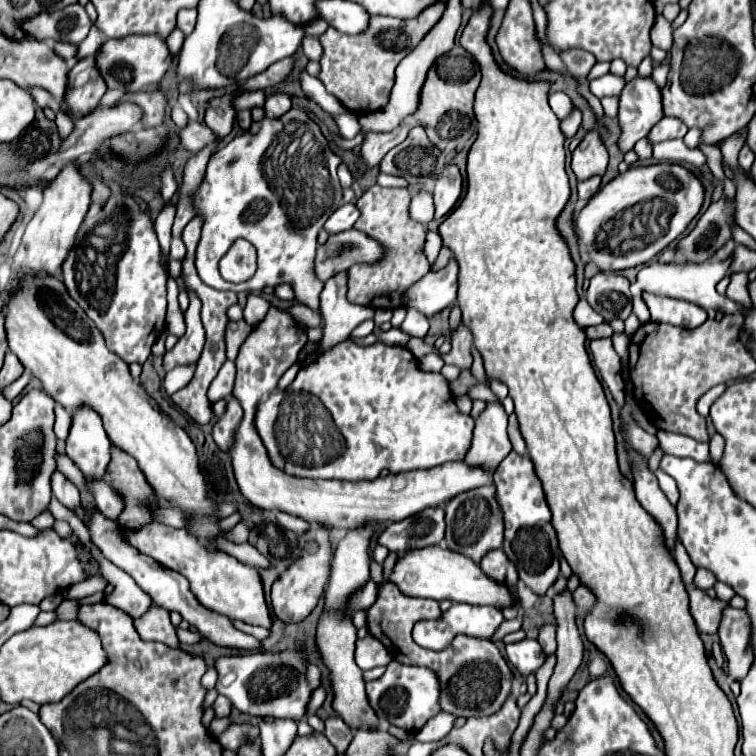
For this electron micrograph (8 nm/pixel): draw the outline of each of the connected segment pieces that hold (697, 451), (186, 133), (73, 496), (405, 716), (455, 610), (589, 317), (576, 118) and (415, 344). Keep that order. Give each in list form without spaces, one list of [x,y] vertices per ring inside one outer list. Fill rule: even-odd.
[[[659,431],[657,433],[657,439],[659,439],[661,449],[665,453],[669,453],[669,455],[675,455],[675,457],[691,457],[697,463],[711,461],[709,459],[709,445],[707,443],[699,443],[699,441],[693,441],[691,437],[666,431]]]
[[[189,121],[187,127],[183,127],[179,131],[179,139],[181,139],[181,147],[187,151],[199,151],[203,145],[213,145],[215,135],[211,135],[213,131],[207,125],[201,125],[197,121]]]
[[[55,471],[51,475],[51,487],[53,487],[53,497],[57,497],[65,507],[79,507],[81,497],[79,497],[79,489],[61,473]]]
[[[397,661],[387,665],[383,677],[367,683],[367,697],[381,723],[397,725],[409,733],[419,731],[439,709],[439,679],[427,667],[409,667]]]
[[[453,603],[449,611],[445,611],[435,621],[419,621],[413,627],[413,639],[419,647],[441,651],[447,649],[449,643],[455,639],[455,635],[469,635],[477,639],[491,639],[493,633],[499,629],[499,625],[505,621],[501,611],[497,607],[481,607],[481,605],[467,605],[467,603]]]
[[[581,299],[579,305],[575,307],[575,321],[581,325],[581,327],[591,327],[591,325],[599,325],[603,321],[603,317],[599,317],[591,305],[587,303],[587,299]]]
[[[573,107],[573,113],[569,113],[569,115],[561,121],[561,131],[565,133],[567,139],[571,139],[571,137],[577,133],[579,125],[581,125],[581,111],[579,111],[577,107]]]
[[[412,338],[407,344],[407,348],[417,359],[420,359],[429,353],[437,353],[437,355],[439,355],[439,349],[435,346],[427,345],[424,339]]]

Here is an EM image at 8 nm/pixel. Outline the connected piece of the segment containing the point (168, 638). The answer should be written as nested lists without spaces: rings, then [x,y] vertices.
[[[155,603],[149,607],[147,617],[135,619],[135,629],[147,641],[161,641],[169,647],[179,647],[177,629],[169,621],[169,611]]]

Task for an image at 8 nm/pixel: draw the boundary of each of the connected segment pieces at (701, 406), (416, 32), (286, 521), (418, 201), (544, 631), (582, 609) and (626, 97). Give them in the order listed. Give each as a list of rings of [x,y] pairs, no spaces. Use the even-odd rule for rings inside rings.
[[[715,385],[713,389],[709,389],[709,391],[697,401],[697,411],[699,411],[703,417],[707,417],[707,415],[709,415],[709,407],[711,407],[711,403],[713,403],[723,391],[725,391],[725,385]]]
[[[433,3],[415,19],[395,19],[371,15],[371,23],[363,35],[347,35],[329,27],[319,35],[323,55],[319,59],[321,71],[317,79],[325,89],[335,95],[345,109],[355,115],[367,115],[383,109],[389,103],[389,93],[395,83],[397,63],[423,39],[423,35],[439,21],[445,11],[445,3]]]
[[[277,513],[277,521],[285,527],[285,529],[289,529],[289,531],[295,531],[295,533],[303,533],[303,529],[307,531],[311,525],[307,523],[307,521],[303,521],[301,517],[295,517],[295,515],[289,515],[289,513]]]
[[[417,191],[411,195],[409,203],[409,217],[419,223],[429,223],[433,219],[433,197],[429,191]]]
[[[553,623],[541,625],[541,627],[539,627],[539,637],[537,637],[537,641],[541,643],[545,655],[555,653],[555,649],[557,649],[557,643],[555,643],[555,625],[553,625]]]
[[[577,587],[577,591],[573,593],[573,599],[575,599],[577,617],[579,615],[587,615],[593,609],[593,605],[595,605],[595,597],[593,597],[593,593],[587,587]]]
[[[637,77],[631,83],[625,85],[619,101],[619,141],[617,147],[621,153],[627,153],[633,149],[633,145],[647,137],[653,125],[657,125],[663,119],[663,107],[661,107],[661,93],[653,79]]]

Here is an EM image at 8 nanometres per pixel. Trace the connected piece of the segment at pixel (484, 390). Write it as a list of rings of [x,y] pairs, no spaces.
[[[471,387],[469,391],[467,391],[467,395],[471,397],[471,399],[483,399],[483,401],[497,401],[497,397],[491,393],[491,389],[489,387]]]

